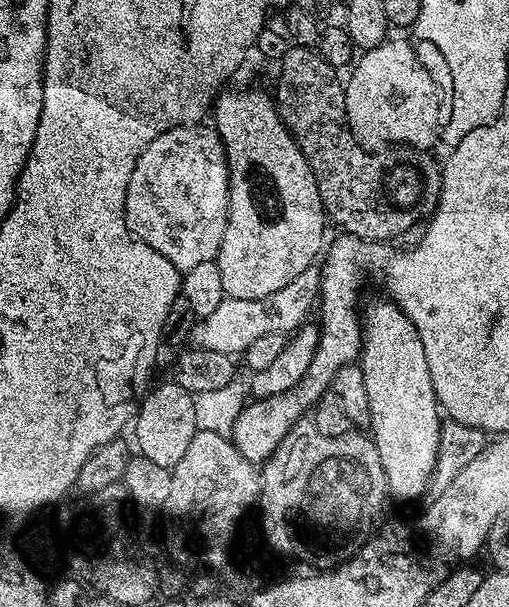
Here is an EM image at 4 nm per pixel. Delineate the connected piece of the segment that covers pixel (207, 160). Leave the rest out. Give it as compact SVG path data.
M208 124L180 125L159 135L139 155L135 171L127 187L125 200L125 225L147 247L155 247L163 259L178 269L186 271L208 261L217 260L229 222L229 164L225 158L225 145L216 128Z

